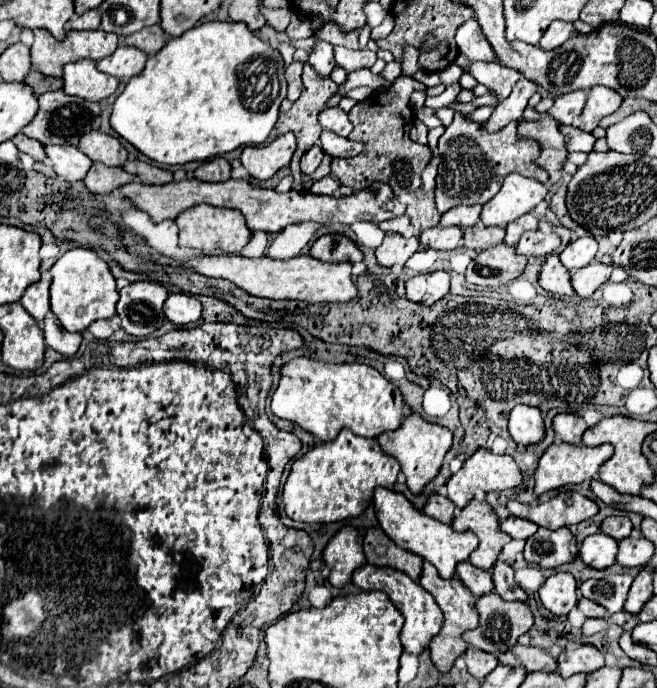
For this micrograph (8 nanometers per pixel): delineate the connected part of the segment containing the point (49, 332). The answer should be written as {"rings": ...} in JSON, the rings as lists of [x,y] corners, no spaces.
{"rings":[[[52,312],[44,318],[42,330],[44,330],[46,346],[54,348],[56,352],[60,352],[60,354],[64,354],[64,356],[68,356],[68,358],[78,352],[78,346],[80,346],[82,336],[80,336],[78,332],[72,334],[72,332],[68,332],[68,330],[64,330],[64,328],[58,324],[58,320],[56,320],[56,316],[54,316]]]}

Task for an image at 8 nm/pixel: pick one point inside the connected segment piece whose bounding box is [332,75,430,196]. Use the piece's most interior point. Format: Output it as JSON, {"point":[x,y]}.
{"point":[382,121]}

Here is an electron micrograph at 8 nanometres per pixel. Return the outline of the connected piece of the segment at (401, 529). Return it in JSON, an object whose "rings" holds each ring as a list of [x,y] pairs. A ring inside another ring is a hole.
{"rings":[[[378,488],[374,492],[374,510],[376,518],[386,532],[386,536],[400,548],[418,554],[420,558],[428,560],[436,566],[440,578],[448,580],[456,576],[456,566],[460,562],[466,562],[470,554],[478,548],[478,540],[472,532],[456,532],[448,524],[440,524],[438,520],[432,520],[424,512],[418,512],[402,494],[392,492],[388,488]]]}

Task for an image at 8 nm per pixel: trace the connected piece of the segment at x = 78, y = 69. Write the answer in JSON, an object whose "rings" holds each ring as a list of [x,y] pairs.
{"rings":[[[78,60],[76,64],[66,64],[62,80],[62,90],[68,96],[78,96],[88,102],[106,100],[118,88],[118,80],[114,76],[104,76],[102,72],[96,72],[94,60]]]}

